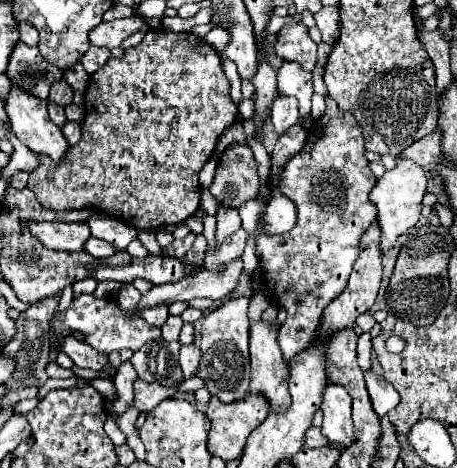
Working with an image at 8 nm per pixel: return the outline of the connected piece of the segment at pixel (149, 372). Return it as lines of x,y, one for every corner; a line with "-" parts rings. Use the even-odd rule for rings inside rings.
158,339
138,349
132,355
130,363
134,365
140,379
144,379
146,383
162,383
168,387
176,381
182,381
182,371
178,367
178,351
180,341
168,343

